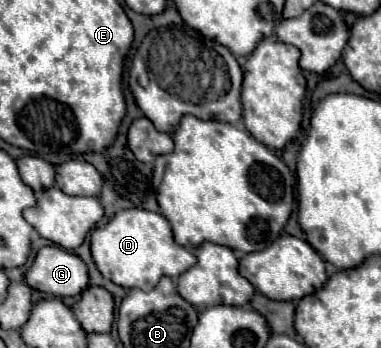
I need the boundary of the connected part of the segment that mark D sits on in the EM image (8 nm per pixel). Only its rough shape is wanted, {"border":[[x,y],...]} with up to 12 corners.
{"border":[[121,210],[91,232],[103,278],[153,290],[197,262],[163,214]]}

